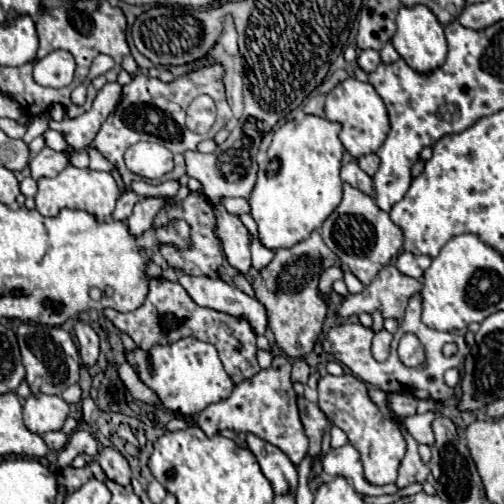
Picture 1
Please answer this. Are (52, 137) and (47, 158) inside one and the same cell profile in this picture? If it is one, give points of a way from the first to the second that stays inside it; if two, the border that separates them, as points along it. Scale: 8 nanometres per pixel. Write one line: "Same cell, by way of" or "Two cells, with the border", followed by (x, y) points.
Two cells, with the border (47, 146), (50, 149), (54, 149), (54, 151), (71, 150)

